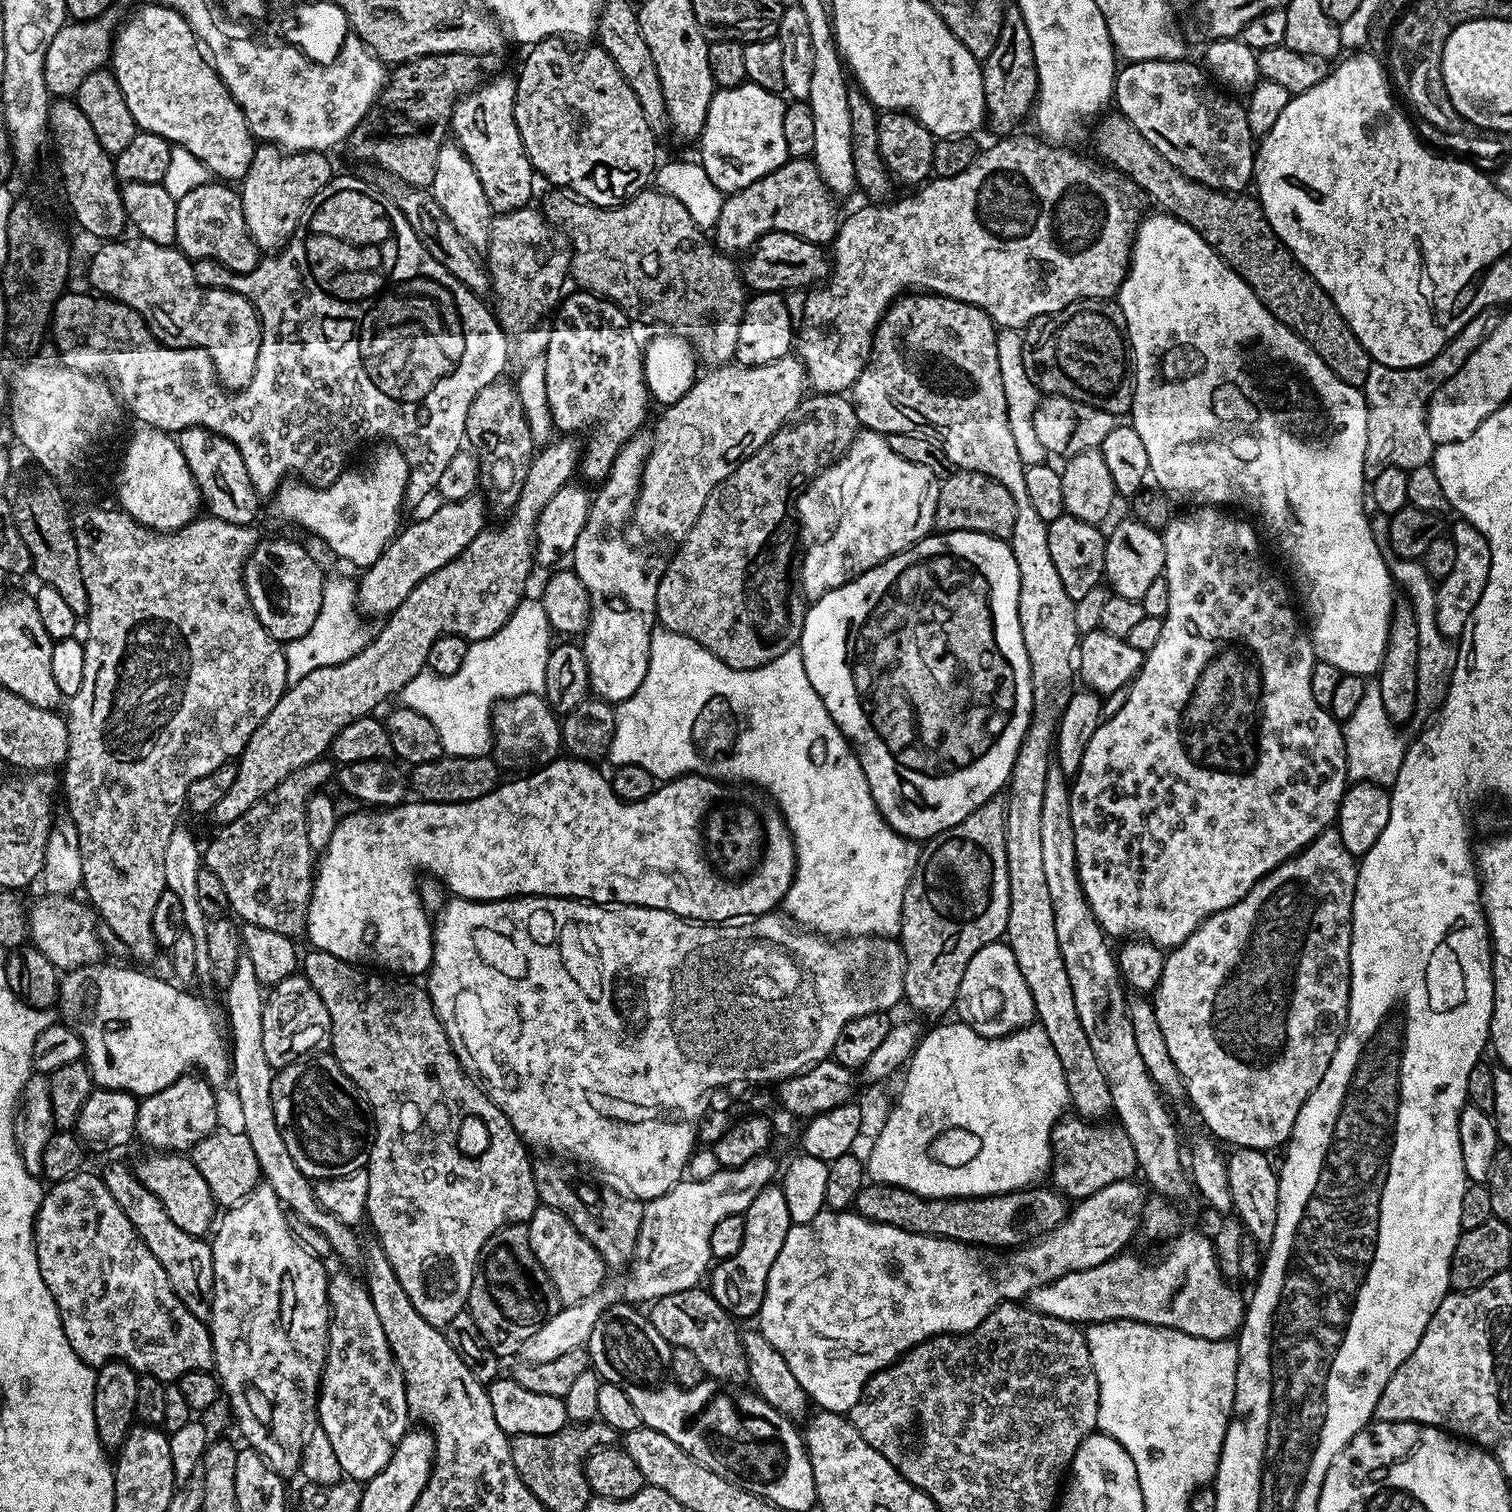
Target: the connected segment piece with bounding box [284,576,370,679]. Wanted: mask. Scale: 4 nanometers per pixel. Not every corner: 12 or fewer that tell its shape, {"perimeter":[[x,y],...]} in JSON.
{"perimeter":[[325,579],[302,638],[284,644],[289,677],[342,664],[367,646],[357,585]]}

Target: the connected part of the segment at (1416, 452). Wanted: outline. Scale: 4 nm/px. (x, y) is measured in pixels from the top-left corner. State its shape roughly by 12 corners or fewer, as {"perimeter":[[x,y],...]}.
{"perimeter":[[1472,319],[1429,364],[1373,363],[1368,470],[1417,468],[1434,451],[1433,394],[1484,341]]}

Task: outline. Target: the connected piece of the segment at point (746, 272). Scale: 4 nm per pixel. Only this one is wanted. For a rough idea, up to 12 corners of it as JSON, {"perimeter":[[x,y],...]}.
{"perimeter":[[767,232],[747,253],[753,293],[808,290],[830,275],[821,245]]}

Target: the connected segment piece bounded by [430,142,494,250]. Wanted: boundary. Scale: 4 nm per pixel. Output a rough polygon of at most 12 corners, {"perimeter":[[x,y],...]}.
{"perimeter":[[440,145],[430,191],[473,250],[494,213],[470,158]]}

